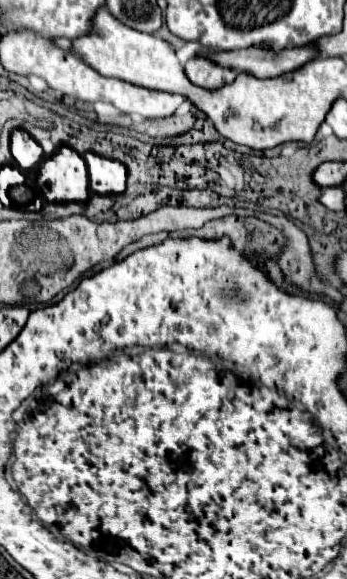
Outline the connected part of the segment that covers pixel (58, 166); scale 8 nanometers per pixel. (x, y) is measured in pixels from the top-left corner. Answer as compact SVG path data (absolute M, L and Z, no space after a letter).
M63 146L39 166L39 186L49 202L87 202L89 176L81 154Z

